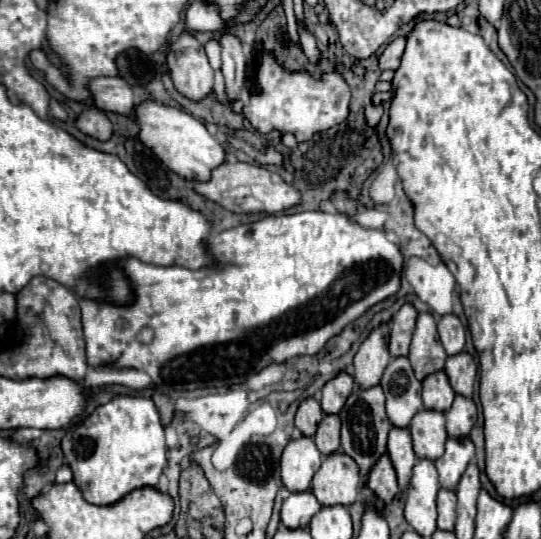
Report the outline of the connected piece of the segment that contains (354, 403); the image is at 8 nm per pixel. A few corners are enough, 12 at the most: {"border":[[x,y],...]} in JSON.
{"border":[[381,386],[347,398],[341,452],[359,464],[363,482],[387,452],[393,426]]}

